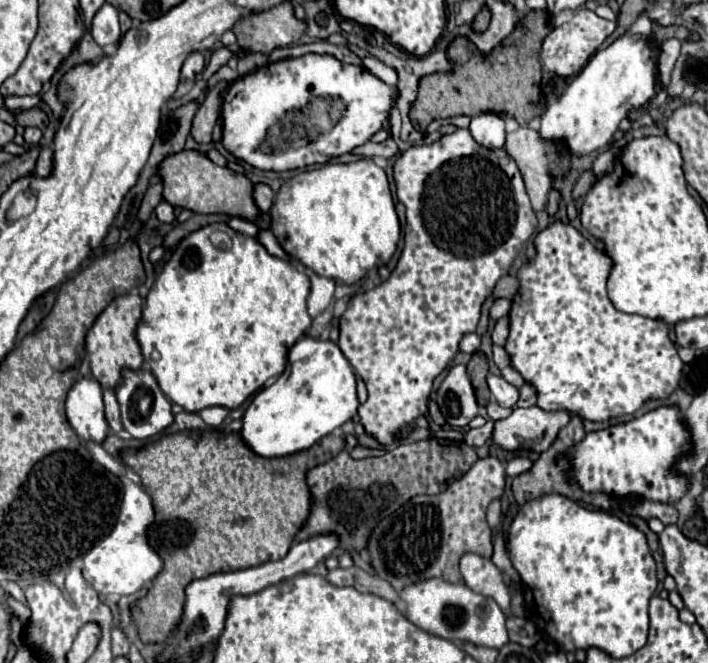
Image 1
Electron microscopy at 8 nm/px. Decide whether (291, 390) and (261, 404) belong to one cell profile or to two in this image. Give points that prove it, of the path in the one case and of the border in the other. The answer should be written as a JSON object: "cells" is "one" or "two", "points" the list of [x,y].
{"cells":"one","points":[[265,408]]}

